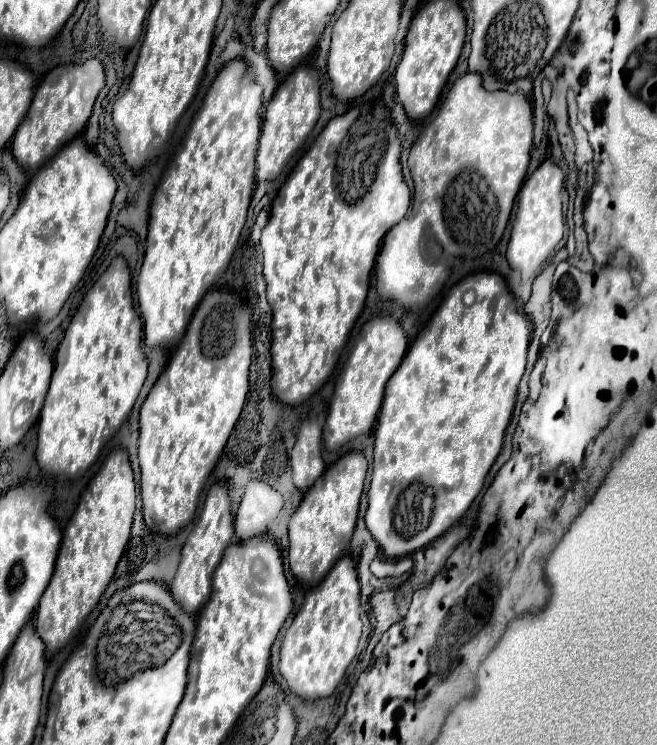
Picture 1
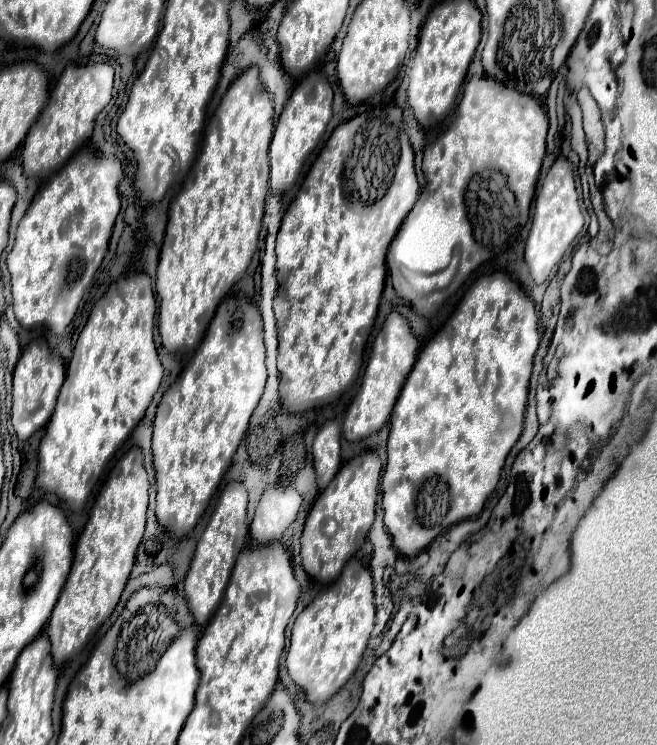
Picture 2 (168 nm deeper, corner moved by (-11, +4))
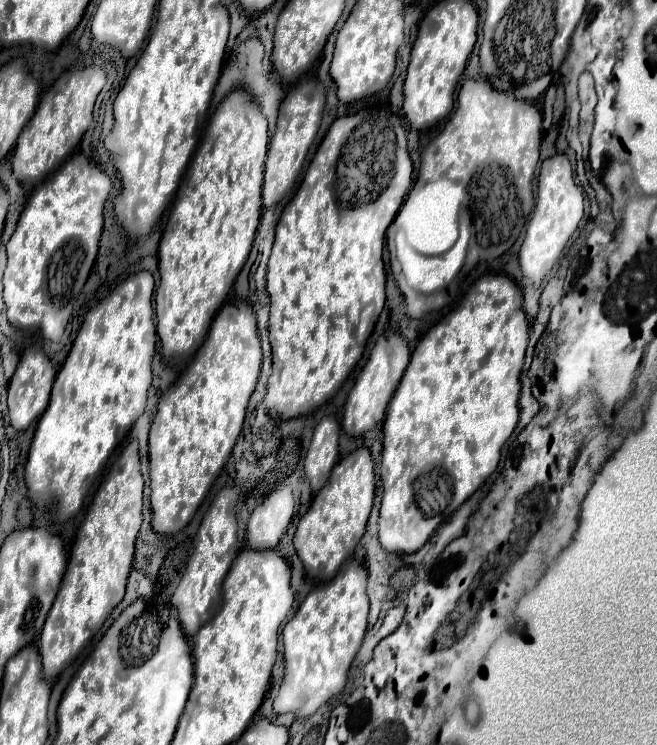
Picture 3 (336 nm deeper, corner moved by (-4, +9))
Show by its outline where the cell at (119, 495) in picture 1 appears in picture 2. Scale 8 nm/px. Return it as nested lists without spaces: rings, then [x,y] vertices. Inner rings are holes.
[[[131,447],[129,453],[111,469],[107,483],[91,509],[89,521],[75,545],[71,573],[57,605],[53,607],[47,635],[51,639],[51,655],[55,665],[63,665],[67,659],[79,653],[89,635],[103,625],[119,603],[121,591],[135,563],[135,551],[145,531],[147,491],[149,481],[143,467],[141,449]]]

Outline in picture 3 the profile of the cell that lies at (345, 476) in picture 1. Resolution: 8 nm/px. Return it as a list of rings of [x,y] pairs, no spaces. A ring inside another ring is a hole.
[[[360,448],[338,462],[324,484],[324,488],[314,496],[310,510],[302,516],[294,546],[304,562],[306,572],[318,580],[332,580],[348,554],[354,552],[360,542],[372,504],[374,504],[374,462],[368,448]]]

